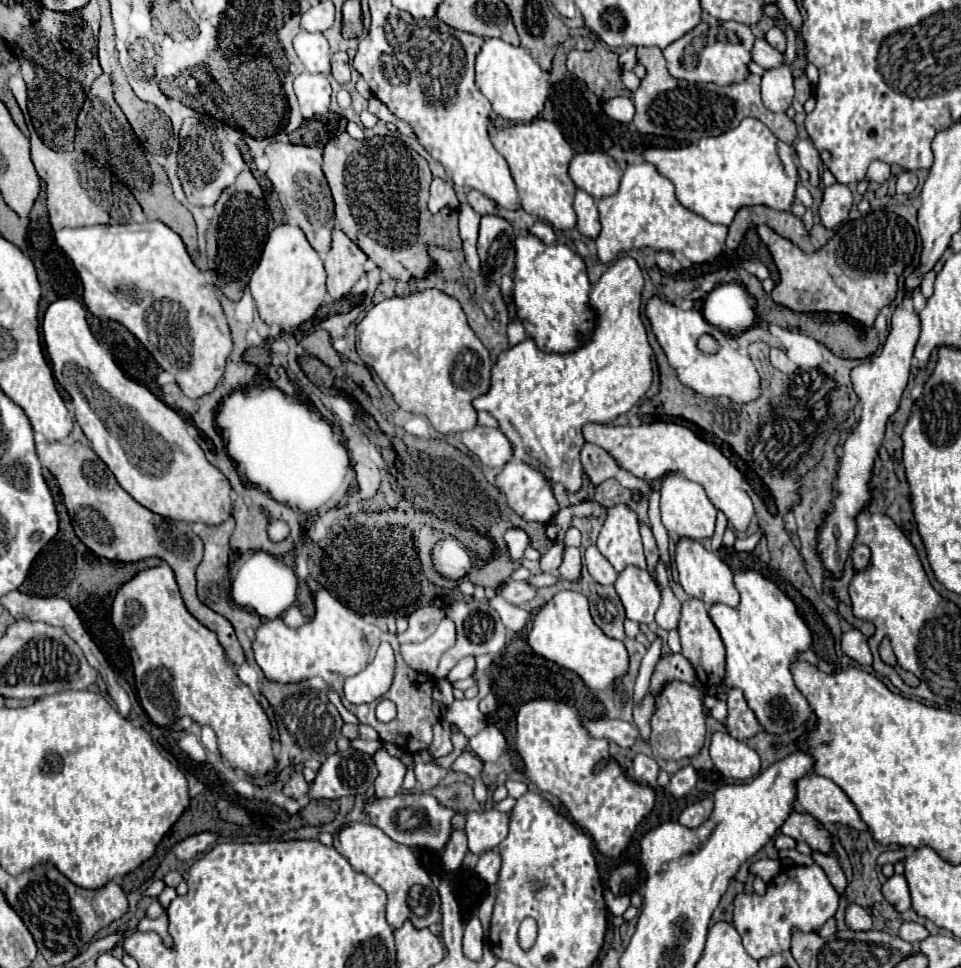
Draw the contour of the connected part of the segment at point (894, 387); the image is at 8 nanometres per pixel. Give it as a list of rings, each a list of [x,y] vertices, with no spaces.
[[[907,294],[901,304],[895,308],[893,318],[891,318],[891,332],[881,348],[879,354],[865,358],[859,366],[853,368],[851,372],[851,382],[853,382],[853,390],[857,392],[857,396],[861,398],[861,418],[859,424],[855,426],[855,430],[851,432],[851,436],[847,438],[843,450],[843,460],[841,460],[841,468],[837,472],[837,482],[835,482],[835,490],[837,496],[833,500],[833,510],[825,522],[825,526],[819,530],[819,552],[821,552],[821,560],[825,564],[827,570],[831,570],[835,576],[841,574],[841,568],[849,556],[849,548],[853,546],[853,538],[855,538],[855,516],[867,506],[869,502],[869,490],[867,490],[867,482],[871,478],[871,470],[873,470],[873,462],[877,456],[877,450],[881,446],[883,440],[883,432],[885,432],[885,424],[889,420],[889,416],[897,410],[901,394],[907,386],[907,378],[909,378],[909,370],[911,370],[911,358],[913,358],[913,348],[915,342],[919,338],[919,314],[913,308],[913,296]]]

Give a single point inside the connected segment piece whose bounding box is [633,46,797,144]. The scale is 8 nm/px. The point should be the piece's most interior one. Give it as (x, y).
(666, 106)

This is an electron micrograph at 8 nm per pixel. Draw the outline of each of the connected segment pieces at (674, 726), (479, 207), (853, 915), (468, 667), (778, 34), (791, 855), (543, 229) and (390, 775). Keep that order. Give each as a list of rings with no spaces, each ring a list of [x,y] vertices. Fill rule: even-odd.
[[[681,680],[665,682],[661,692],[655,692],[655,712],[651,718],[651,748],[655,758],[681,760],[695,756],[705,742],[705,714],[703,714],[705,688],[695,688]]]
[[[471,190],[469,194],[467,194],[467,200],[469,200],[469,204],[473,206],[473,210],[477,212],[477,214],[495,214],[495,204],[491,202],[491,198],[487,198],[485,194],[481,194],[481,192],[477,192],[477,190]]]
[[[861,906],[847,908],[847,924],[851,930],[871,930],[873,928],[871,916]]]
[[[467,656],[467,658],[463,658],[449,674],[447,674],[447,680],[453,684],[453,682],[457,682],[457,680],[465,680],[465,678],[469,678],[471,674],[473,674],[473,670],[475,670],[475,658],[473,656]]]
[[[773,26],[773,28],[765,34],[765,40],[767,40],[771,46],[775,46],[775,50],[779,50],[779,52],[785,50],[785,36],[783,36],[783,32],[781,32],[779,28]]]
[[[796,849],[779,851],[780,860],[787,857],[797,865],[809,866],[814,863],[814,860],[812,859],[811,855],[801,854]]]
[[[535,222],[529,232],[535,234],[543,244],[553,244],[553,242],[555,242],[555,232],[553,232],[553,228],[551,228],[549,224],[545,224],[545,222]]]
[[[379,748],[373,754],[375,766],[379,770],[379,776],[375,780],[375,794],[377,796],[395,796],[401,790],[403,784],[403,776],[405,776],[405,764],[391,756],[385,748]]]

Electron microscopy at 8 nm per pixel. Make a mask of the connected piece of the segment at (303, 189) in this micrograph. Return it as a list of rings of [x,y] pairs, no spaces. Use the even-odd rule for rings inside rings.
[[[271,142],[265,148],[265,154],[271,160],[267,178],[271,180],[275,192],[279,194],[279,202],[283,206],[287,220],[299,226],[305,232],[309,244],[323,256],[331,246],[331,230],[335,226],[335,214],[333,214],[331,192],[321,170],[321,148],[291,142]]]

